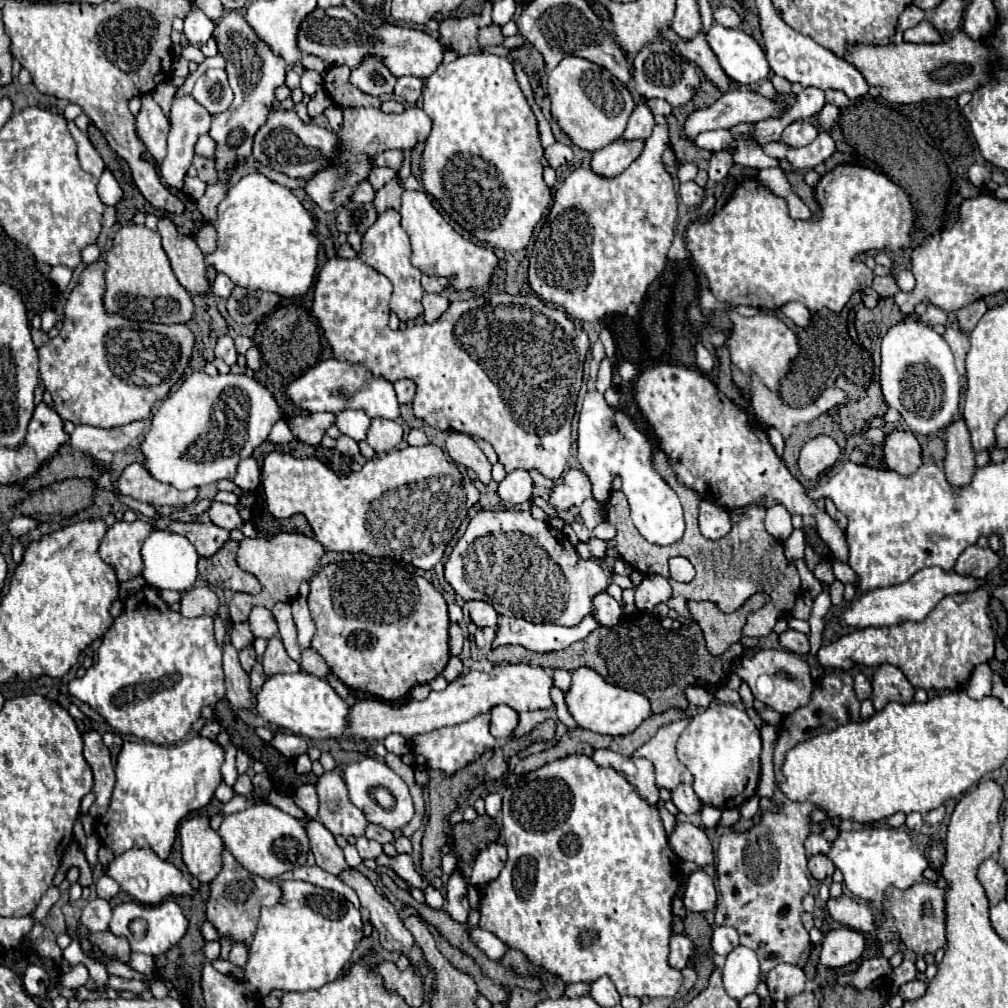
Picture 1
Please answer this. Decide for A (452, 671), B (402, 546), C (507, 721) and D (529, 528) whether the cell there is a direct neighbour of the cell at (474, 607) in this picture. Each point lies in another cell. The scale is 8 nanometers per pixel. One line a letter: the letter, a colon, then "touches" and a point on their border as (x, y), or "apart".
A: apart
B: apart
C: apart
D: touches (487, 602)

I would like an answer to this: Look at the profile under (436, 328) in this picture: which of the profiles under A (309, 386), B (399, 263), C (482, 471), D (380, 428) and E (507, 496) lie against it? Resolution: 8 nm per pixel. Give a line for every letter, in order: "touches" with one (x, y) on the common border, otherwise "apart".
A: touches (365, 368)
B: touches (382, 275)
C: touches (459, 431)
D: apart
E: touches (518, 468)

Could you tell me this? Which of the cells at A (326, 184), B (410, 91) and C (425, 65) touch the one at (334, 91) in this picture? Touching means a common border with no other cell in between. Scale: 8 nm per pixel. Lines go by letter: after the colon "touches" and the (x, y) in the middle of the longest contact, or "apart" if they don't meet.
A: touches (360, 107)
B: touches (399, 97)
C: touches (341, 64)

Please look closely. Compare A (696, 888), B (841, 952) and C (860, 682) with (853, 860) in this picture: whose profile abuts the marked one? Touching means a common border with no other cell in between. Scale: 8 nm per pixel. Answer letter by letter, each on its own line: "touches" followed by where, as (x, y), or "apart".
A: apart
B: apart
C: apart

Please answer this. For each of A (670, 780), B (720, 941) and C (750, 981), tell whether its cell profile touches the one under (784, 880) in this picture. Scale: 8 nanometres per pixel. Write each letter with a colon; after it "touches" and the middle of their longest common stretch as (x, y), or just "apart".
A: apart
B: touches (734, 929)
C: touches (754, 953)

